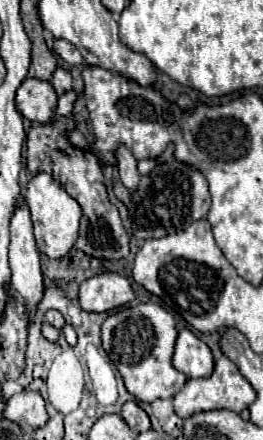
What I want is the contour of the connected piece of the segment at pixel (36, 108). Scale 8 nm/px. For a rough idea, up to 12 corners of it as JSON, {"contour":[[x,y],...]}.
{"contour":[[25,78],[17,110],[47,124],[57,108],[51,82]]}

